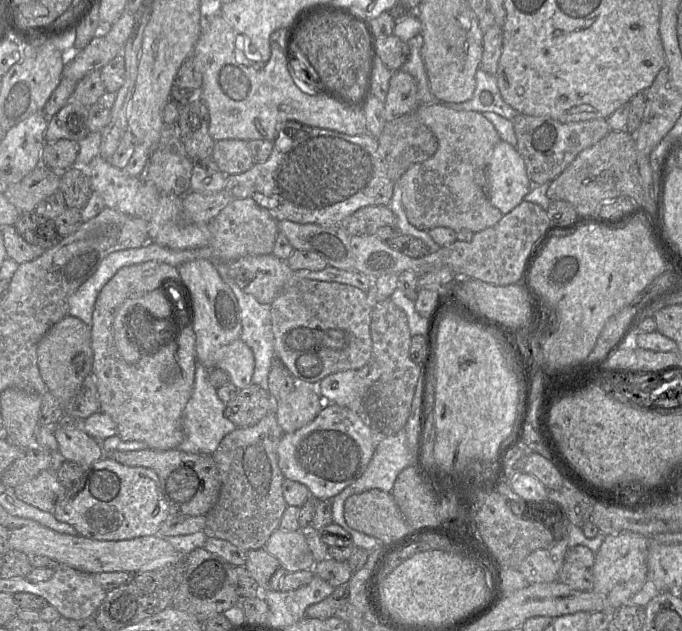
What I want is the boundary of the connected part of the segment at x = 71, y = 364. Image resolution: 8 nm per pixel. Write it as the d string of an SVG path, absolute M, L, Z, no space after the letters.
M71 315L55 323L38 343L37 364L48 391L62 406L67 404L76 396L85 378L92 371L93 350L90 325Z

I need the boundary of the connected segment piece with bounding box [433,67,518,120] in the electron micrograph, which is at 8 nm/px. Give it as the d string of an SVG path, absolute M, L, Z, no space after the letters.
M479 67L475 78L476 88L470 100L462 103L440 103L433 95L433 104L443 104L456 111L494 112L503 118L513 120L518 112L502 99L496 77Z

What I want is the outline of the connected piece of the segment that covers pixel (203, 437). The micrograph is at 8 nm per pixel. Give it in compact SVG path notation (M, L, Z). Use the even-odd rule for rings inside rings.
M196 360L195 378L192 394L185 406L182 420L184 438L176 448L180 451L195 454L212 454L218 447L221 440L237 427L224 416L225 403L218 396L216 389L208 380L209 370Z

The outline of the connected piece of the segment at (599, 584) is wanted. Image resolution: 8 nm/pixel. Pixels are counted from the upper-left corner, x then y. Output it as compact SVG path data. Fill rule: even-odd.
M622 531L607 535L595 554L592 568L593 591L607 597L610 610L617 610L628 604L629 599L636 594L648 579L647 556L649 537L632 531Z

